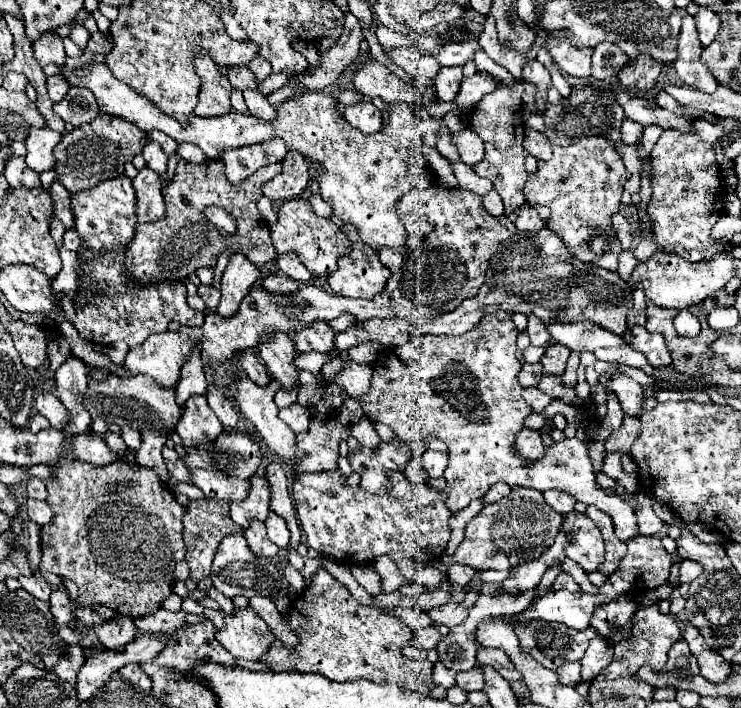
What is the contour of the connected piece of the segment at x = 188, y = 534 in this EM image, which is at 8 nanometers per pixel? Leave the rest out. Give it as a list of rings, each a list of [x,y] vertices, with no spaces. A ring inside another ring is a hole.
[[[204,498],[204,500],[194,500],[188,504],[186,512],[192,512],[190,516],[184,518],[184,544],[186,544],[186,562],[190,564],[192,574],[208,574],[210,572],[210,564],[214,558],[214,552],[218,548],[218,544],[222,542],[224,536],[238,532],[240,528],[232,522],[232,518],[228,516],[228,502],[224,500],[212,500],[212,498]]]

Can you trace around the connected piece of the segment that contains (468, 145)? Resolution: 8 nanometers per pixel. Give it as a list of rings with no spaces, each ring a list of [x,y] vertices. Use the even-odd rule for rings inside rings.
[[[472,128],[462,130],[462,134],[456,138],[456,148],[460,152],[460,160],[468,166],[474,166],[484,158],[484,144]]]

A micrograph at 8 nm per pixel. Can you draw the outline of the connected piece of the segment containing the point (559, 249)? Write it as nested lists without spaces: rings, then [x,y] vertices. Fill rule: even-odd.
[[[548,228],[538,232],[516,232],[508,244],[502,244],[498,250],[498,256],[490,262],[490,272],[484,278],[484,284],[480,286],[478,294],[472,300],[464,300],[456,310],[446,312],[440,318],[428,320],[422,324],[422,334],[436,334],[436,336],[448,336],[448,334],[466,334],[476,326],[486,312],[500,312],[506,310],[510,314],[522,312],[526,316],[534,314],[544,324],[572,324],[572,322],[594,322],[600,328],[606,328],[614,334],[624,334],[626,330],[626,316],[632,310],[632,288],[628,282],[624,282],[618,272],[610,272],[598,266],[588,266],[572,258],[564,246],[562,240]]]

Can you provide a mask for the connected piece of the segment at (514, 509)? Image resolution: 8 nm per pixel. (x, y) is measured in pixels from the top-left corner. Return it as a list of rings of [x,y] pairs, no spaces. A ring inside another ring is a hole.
[[[512,488],[512,492],[480,510],[476,518],[466,526],[464,542],[452,555],[431,559],[428,565],[447,572],[452,564],[466,564],[476,570],[512,570],[518,564],[536,560],[554,544],[554,536],[560,530],[562,516],[554,512],[546,502],[542,492],[530,488]]]

